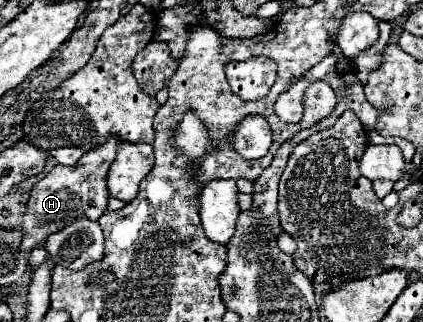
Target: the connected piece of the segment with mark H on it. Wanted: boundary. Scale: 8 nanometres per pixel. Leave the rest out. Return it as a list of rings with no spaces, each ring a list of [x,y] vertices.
[[[111,137],[105,145],[85,153],[73,169],[57,165],[49,173],[43,175],[43,179],[31,191],[31,197],[27,203],[27,213],[23,217],[25,237],[21,243],[21,251],[29,251],[37,245],[43,245],[51,233],[61,231],[77,215],[85,215],[91,221],[97,221],[105,213],[107,203],[109,203],[107,171],[115,155],[117,155],[117,137]]]

